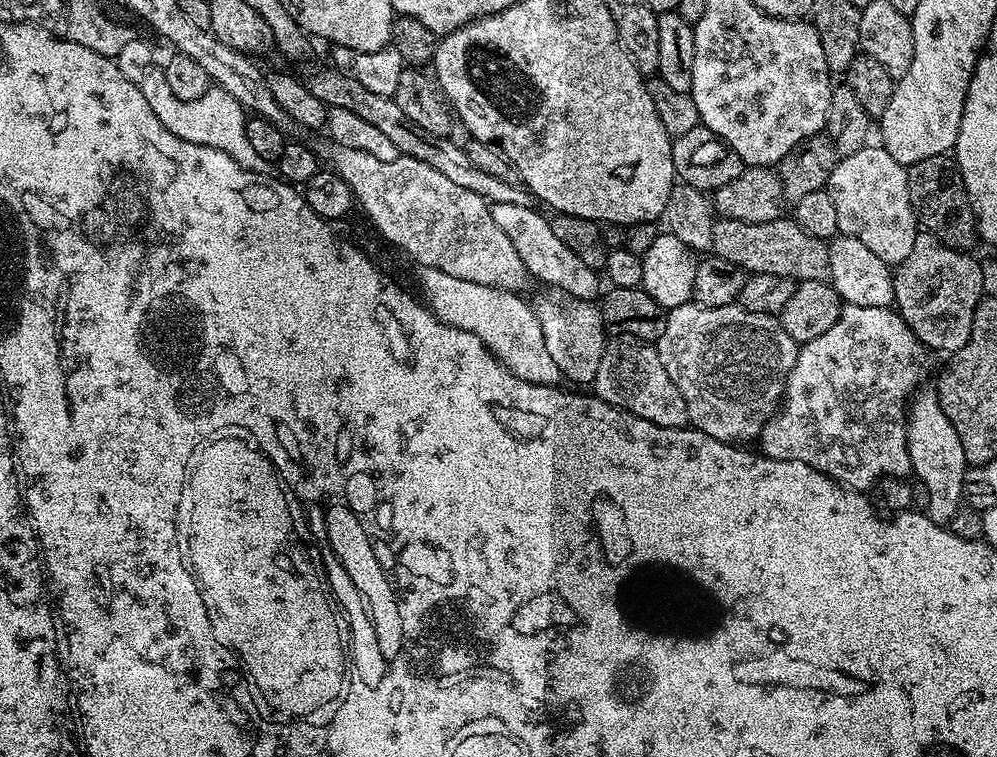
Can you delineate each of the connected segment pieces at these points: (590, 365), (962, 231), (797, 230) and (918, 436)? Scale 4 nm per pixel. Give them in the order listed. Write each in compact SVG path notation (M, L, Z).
M556 299L560 300L544 300L535 305L540 329L546 340L546 351L550 358L554 358L565 381L573 380L576 386L591 385L598 374L598 362L602 362L606 343L606 329L600 309L590 300Z
M935 155L933 158L926 158L907 167L907 184L910 190L912 208L917 215L919 225L932 236L936 236L944 244L960 251L969 251L971 245L978 240L976 231L975 213L968 200L968 192L965 190L964 179L961 176L960 168L951 155Z
M781 218L774 222L742 222L741 220L717 219L711 251L734 262L746 274L778 274L778 278L794 281L828 280L830 256L828 244L814 238L796 224L795 219Z
M920 386L912 393L906 408L908 425L908 453L914 476L924 483L924 492L928 495L926 514L935 524L947 525L956 517L956 511L964 500L964 472L970 467L958 432L946 418L935 387Z

